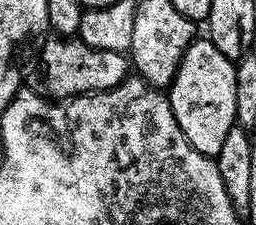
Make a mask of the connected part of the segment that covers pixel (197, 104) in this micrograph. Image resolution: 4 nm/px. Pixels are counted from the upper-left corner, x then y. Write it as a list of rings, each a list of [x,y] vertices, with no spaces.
[[[197,38],[186,50],[182,62],[178,66],[166,95],[174,110],[174,118],[178,118],[178,126],[182,134],[202,154],[215,157],[222,150],[222,142],[226,142],[226,134],[236,124],[236,107],[234,106],[234,74],[235,63],[218,50],[211,40]]]

